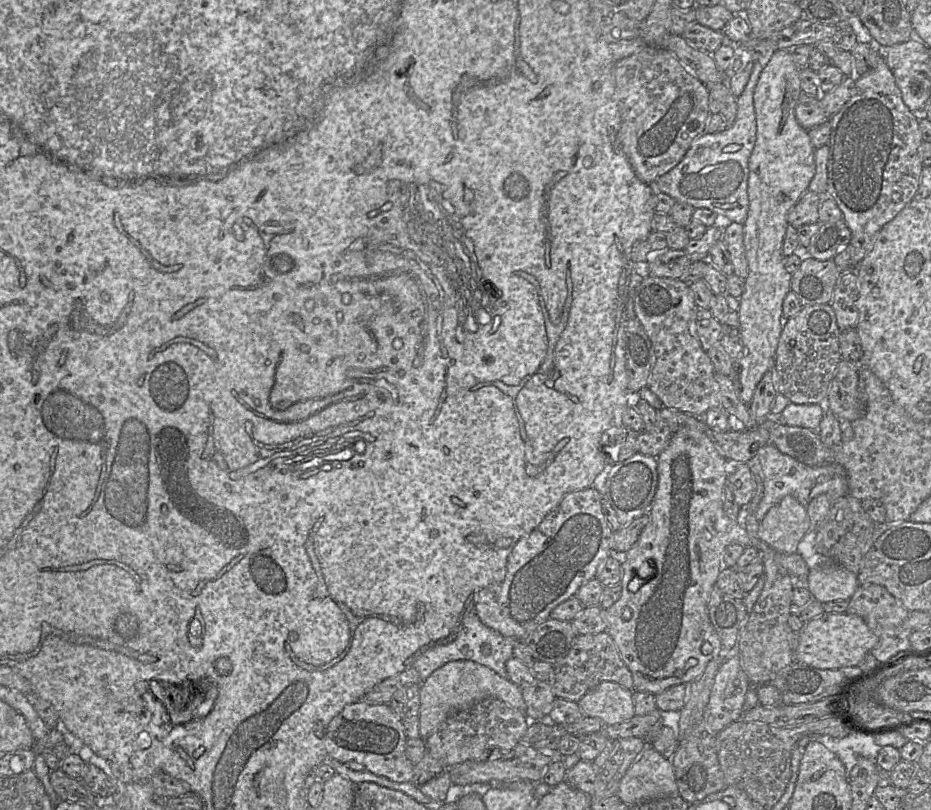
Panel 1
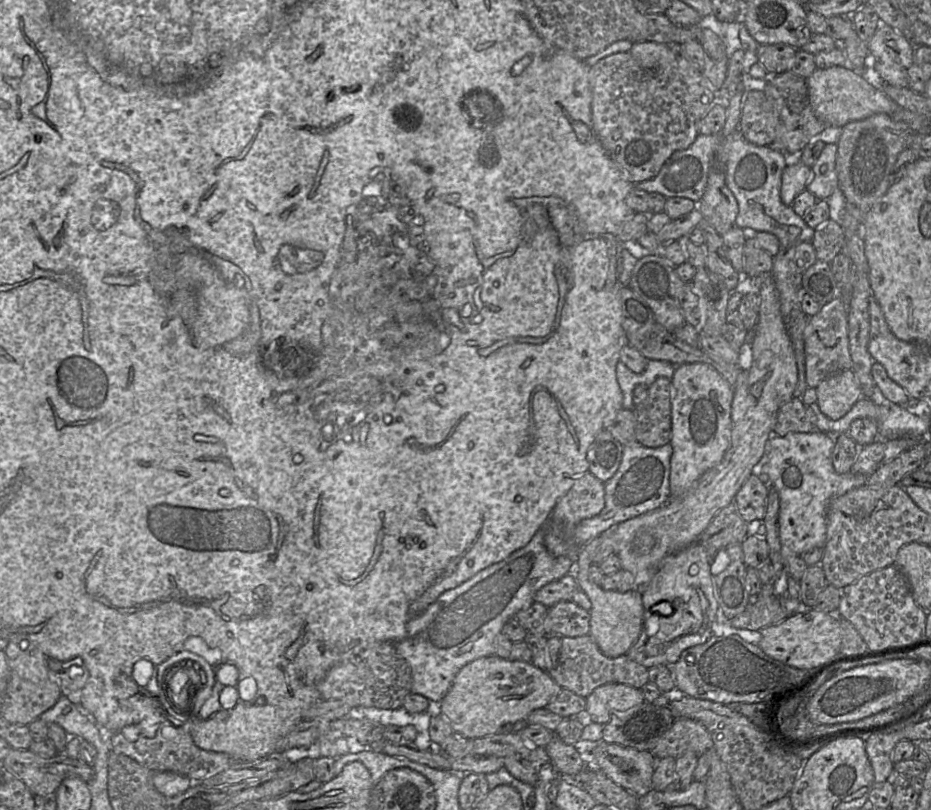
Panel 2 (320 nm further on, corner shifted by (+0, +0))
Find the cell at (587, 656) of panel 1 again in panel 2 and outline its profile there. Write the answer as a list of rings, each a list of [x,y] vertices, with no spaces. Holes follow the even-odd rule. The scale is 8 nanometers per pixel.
[[[589,634],[580,637],[548,636],[547,672],[561,688],[568,689],[584,698],[597,687],[607,683],[623,683],[641,689],[649,682],[648,668],[633,661],[627,654],[616,658],[605,656]]]

